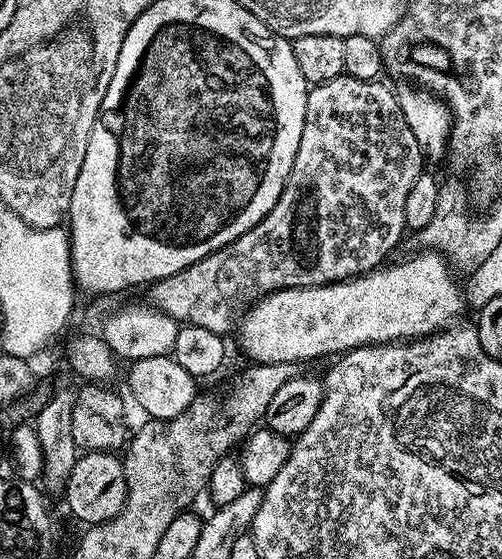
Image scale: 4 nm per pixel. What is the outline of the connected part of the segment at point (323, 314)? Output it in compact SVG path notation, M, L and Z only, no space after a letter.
M421 252L412 257L412 260L403 260L392 268L380 266L373 272L364 272L362 276L340 280L338 284L322 284L316 288L286 288L255 301L242 313L238 325L239 344L248 356L248 361L299 366L302 360L315 360L318 356L334 357L352 348L365 348L368 344L406 342L448 327L454 321L451 319L458 314L459 307L465 304L460 285L459 288L455 285L456 277L452 269L438 252Z

